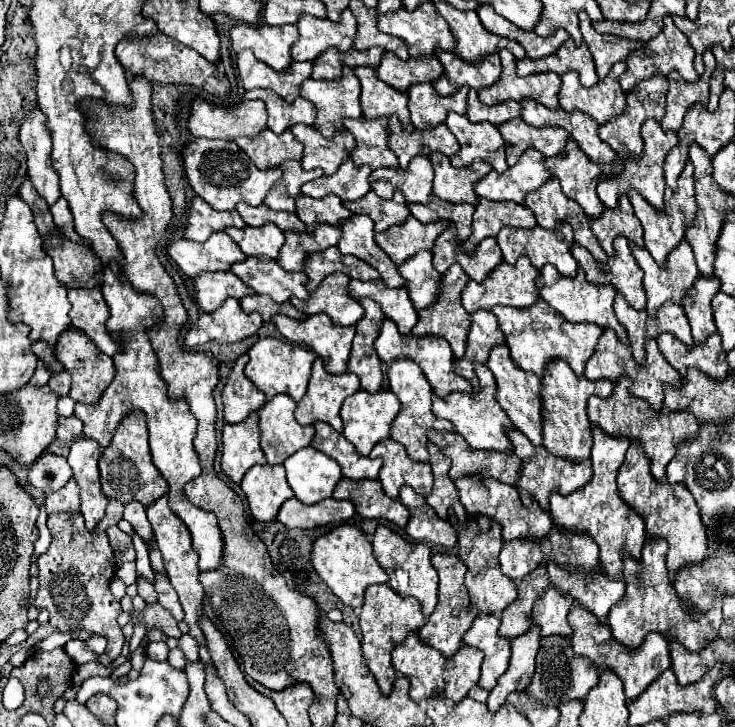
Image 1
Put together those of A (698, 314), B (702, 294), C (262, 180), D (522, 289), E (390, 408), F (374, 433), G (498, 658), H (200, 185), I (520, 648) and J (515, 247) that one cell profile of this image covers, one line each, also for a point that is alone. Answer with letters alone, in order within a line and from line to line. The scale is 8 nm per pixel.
A B
C H
D
E F
G
I
J

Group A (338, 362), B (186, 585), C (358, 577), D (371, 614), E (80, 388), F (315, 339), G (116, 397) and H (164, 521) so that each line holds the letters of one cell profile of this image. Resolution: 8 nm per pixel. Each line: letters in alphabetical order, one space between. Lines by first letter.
A F
B H
C
D
E
G

